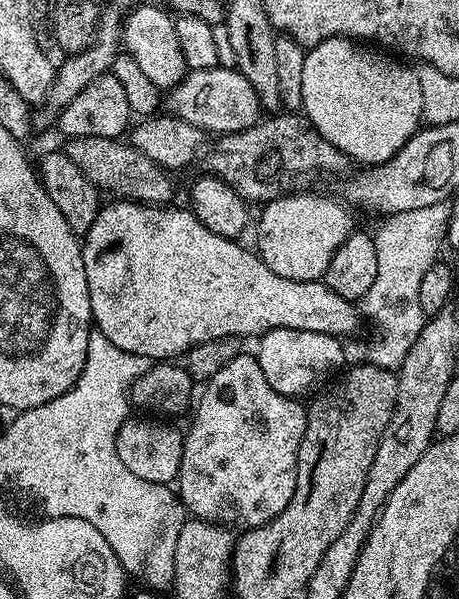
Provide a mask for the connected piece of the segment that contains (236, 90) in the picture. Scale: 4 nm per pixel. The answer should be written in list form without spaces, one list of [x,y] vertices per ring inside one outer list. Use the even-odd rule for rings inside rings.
[[[224,65],[213,66],[211,70],[191,70],[186,77],[173,87],[168,94],[169,113],[173,117],[192,124],[197,130],[207,135],[221,136],[235,134],[241,130],[252,128],[263,113],[258,103],[256,88],[244,80],[244,76],[236,68]]]

